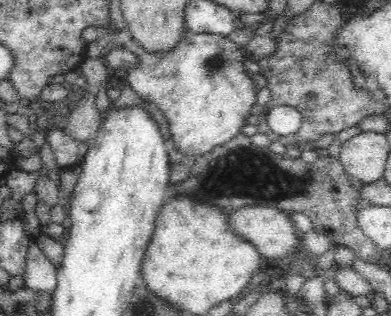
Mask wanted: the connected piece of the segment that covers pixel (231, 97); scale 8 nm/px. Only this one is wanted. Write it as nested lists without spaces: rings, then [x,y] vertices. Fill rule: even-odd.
[[[108,21],[105,25],[98,27],[98,30],[100,30],[100,36],[86,44],[86,48],[84,48],[86,58],[100,58],[101,51],[104,51],[107,46],[120,47],[132,55],[136,55],[138,64],[136,64],[136,68],[128,71],[126,84],[136,93],[140,101],[144,101],[150,106],[154,104],[156,109],[162,112],[168,123],[170,142],[172,142],[174,150],[186,156],[210,155],[214,148],[230,142],[240,133],[240,128],[245,125],[245,119],[256,112],[257,90],[244,72],[243,60],[246,58],[246,53],[242,53],[241,48],[228,38],[218,34],[197,33],[184,26],[182,41],[173,52],[164,55],[150,55],[138,46],[125,27],[118,29],[118,27],[114,27],[112,21]]]

